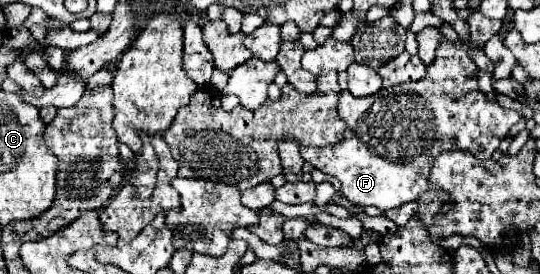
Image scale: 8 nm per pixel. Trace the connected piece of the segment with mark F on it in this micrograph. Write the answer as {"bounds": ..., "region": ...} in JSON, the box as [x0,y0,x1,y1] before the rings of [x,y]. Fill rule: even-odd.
{"bounds":[300,41,520,211],"region":[[[442,41],[436,53],[436,61],[428,65],[428,75],[416,83],[404,83],[388,89],[380,89],[370,97],[352,97],[350,91],[340,93],[338,115],[346,123],[344,139],[330,147],[304,147],[300,155],[306,163],[322,173],[340,179],[340,193],[354,205],[374,205],[380,211],[402,207],[408,201],[416,201],[428,189],[428,175],[442,151],[464,149],[472,151],[478,159],[490,159],[500,141],[508,137],[510,129],[520,121],[518,111],[502,109],[498,103],[490,103],[476,85],[476,65],[468,57],[468,45]]]}

